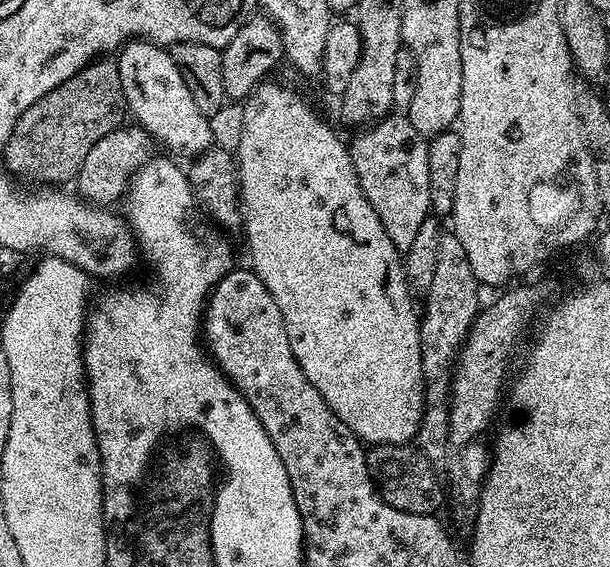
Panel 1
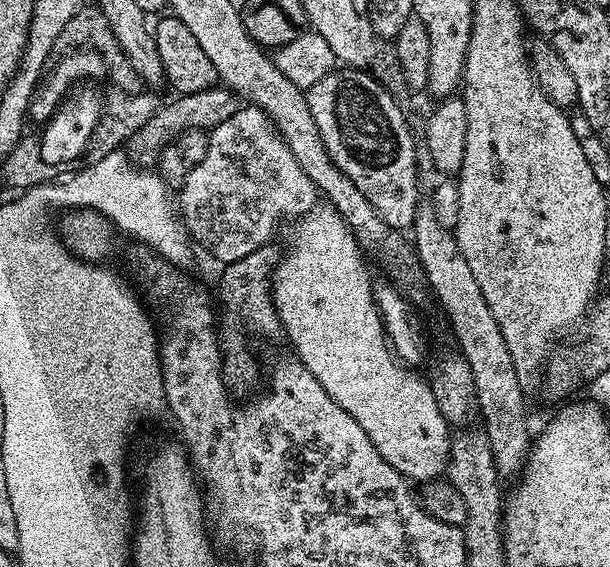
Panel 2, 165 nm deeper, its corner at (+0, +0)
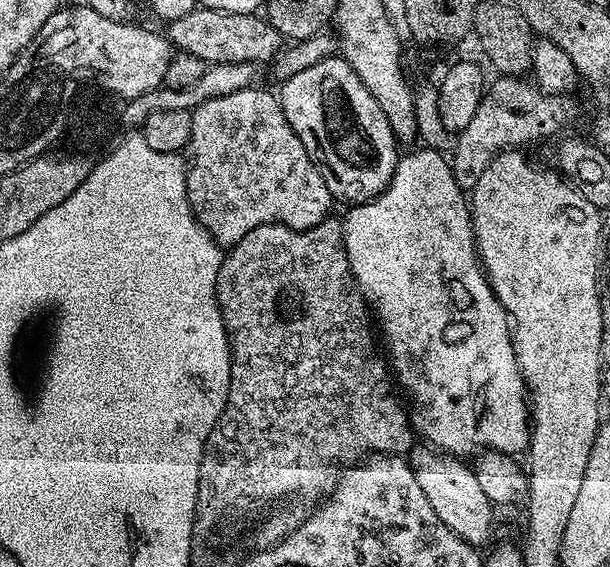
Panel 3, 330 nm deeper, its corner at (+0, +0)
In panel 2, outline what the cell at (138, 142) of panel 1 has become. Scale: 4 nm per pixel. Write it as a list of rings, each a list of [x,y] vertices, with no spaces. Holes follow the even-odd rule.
[[[217,86],[198,90],[198,94],[189,96],[180,94],[169,102],[161,103],[156,112],[156,116],[150,118],[148,122],[137,133],[135,133],[126,143],[126,151],[135,163],[141,166],[152,166],[159,161],[160,151],[170,142],[174,142],[182,133],[189,132],[195,128],[210,130],[214,126],[222,126],[226,118],[230,118],[242,107],[241,97],[237,96],[230,88]]]

